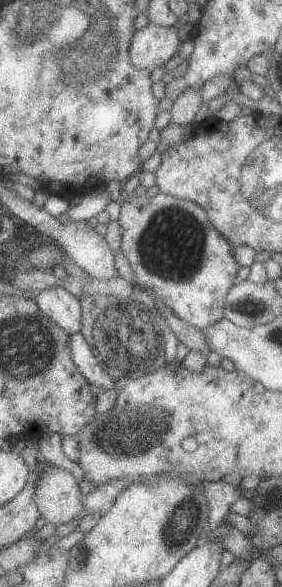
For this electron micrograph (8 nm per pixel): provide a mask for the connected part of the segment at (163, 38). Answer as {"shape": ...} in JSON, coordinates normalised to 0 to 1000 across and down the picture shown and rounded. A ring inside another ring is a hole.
{"shape":[[[532,39],[479,55],[465,75],[465,102],[489,116],[553,119],[617,99],[652,61],[613,44],[589,48]]]}

